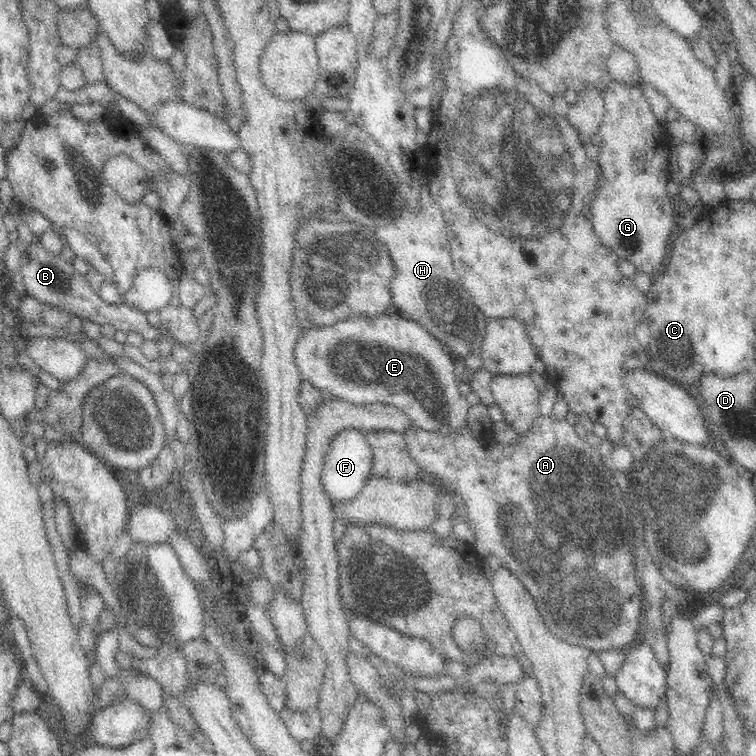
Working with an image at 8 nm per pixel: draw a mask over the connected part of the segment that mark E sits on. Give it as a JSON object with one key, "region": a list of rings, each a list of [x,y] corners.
{"region":[[[393,311],[386,312],[382,316],[352,316],[352,318],[343,318],[335,324],[328,327],[309,329],[302,331],[298,336],[293,352],[295,363],[297,364],[300,376],[302,379],[310,381],[321,392],[330,392],[337,399],[342,399],[357,405],[382,403],[388,406],[393,406],[404,413],[404,416],[411,422],[412,425],[418,428],[428,429],[428,431],[450,432],[453,434],[455,430],[467,424],[467,416],[469,405],[466,402],[465,396],[458,389],[460,380],[456,377],[456,358],[452,352],[444,344],[440,343],[422,324],[417,320],[402,316],[396,316]]]}

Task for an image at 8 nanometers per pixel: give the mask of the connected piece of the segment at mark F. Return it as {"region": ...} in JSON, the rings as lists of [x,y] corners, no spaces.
{"region":[[[356,429],[339,432],[330,443],[324,457],[323,486],[330,502],[351,499],[359,494],[364,482],[371,478],[372,451],[366,435]]]}

